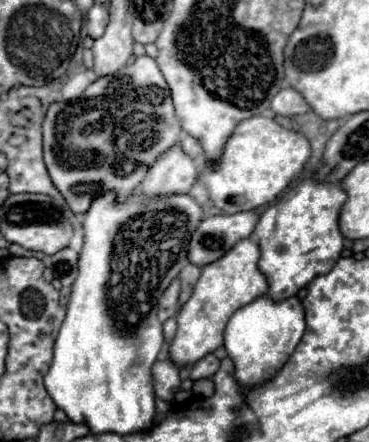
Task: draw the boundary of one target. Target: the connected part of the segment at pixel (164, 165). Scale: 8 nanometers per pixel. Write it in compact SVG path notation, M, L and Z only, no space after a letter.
M175 144L155 160L147 170L139 190L147 196L167 196L177 192L189 192L197 180L197 164L185 150Z

